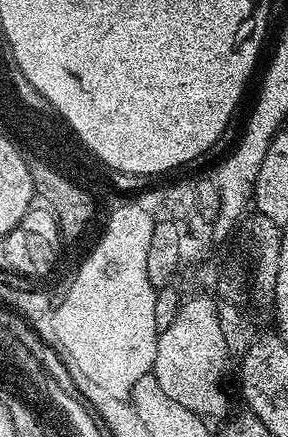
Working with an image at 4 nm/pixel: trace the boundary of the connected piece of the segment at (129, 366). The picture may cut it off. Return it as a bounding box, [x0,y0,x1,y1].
[58,208,160,400]

